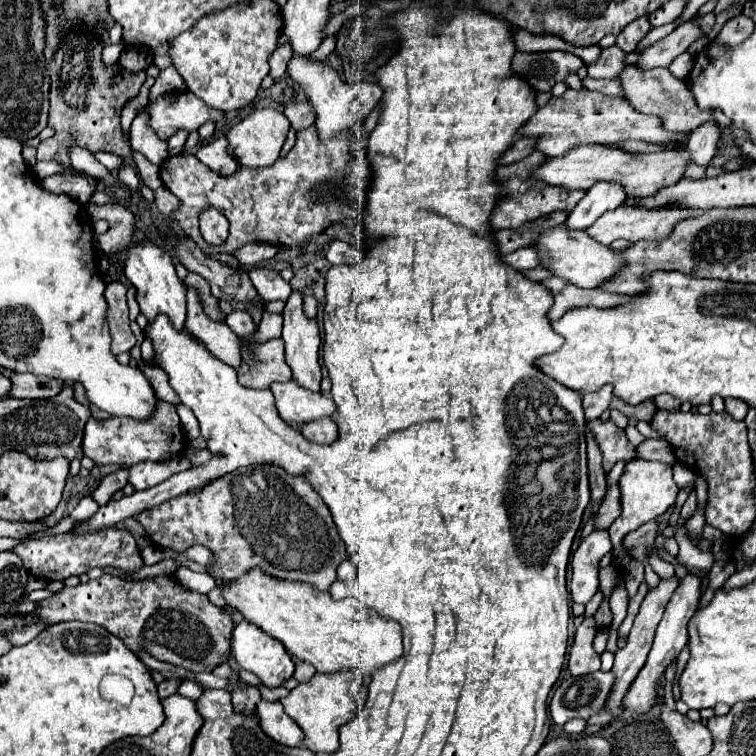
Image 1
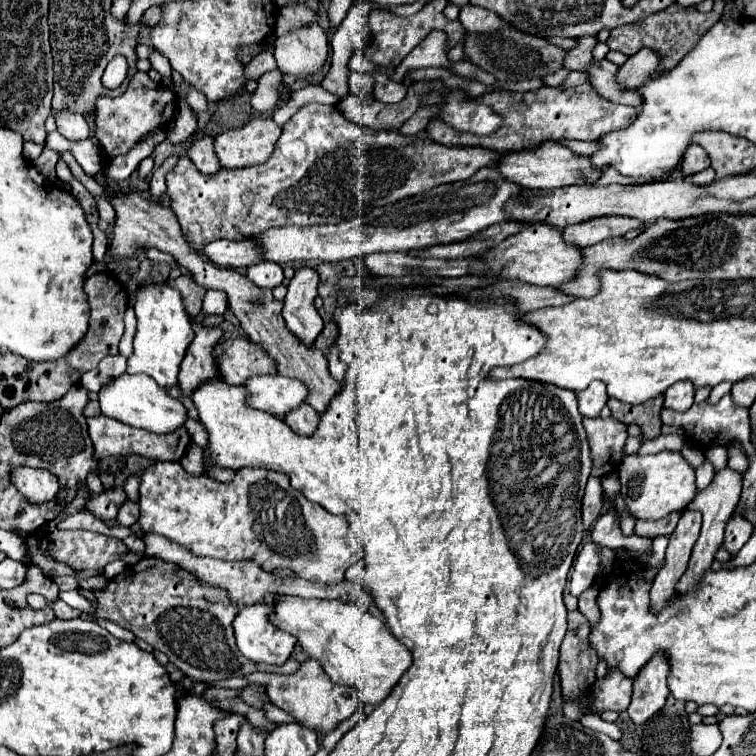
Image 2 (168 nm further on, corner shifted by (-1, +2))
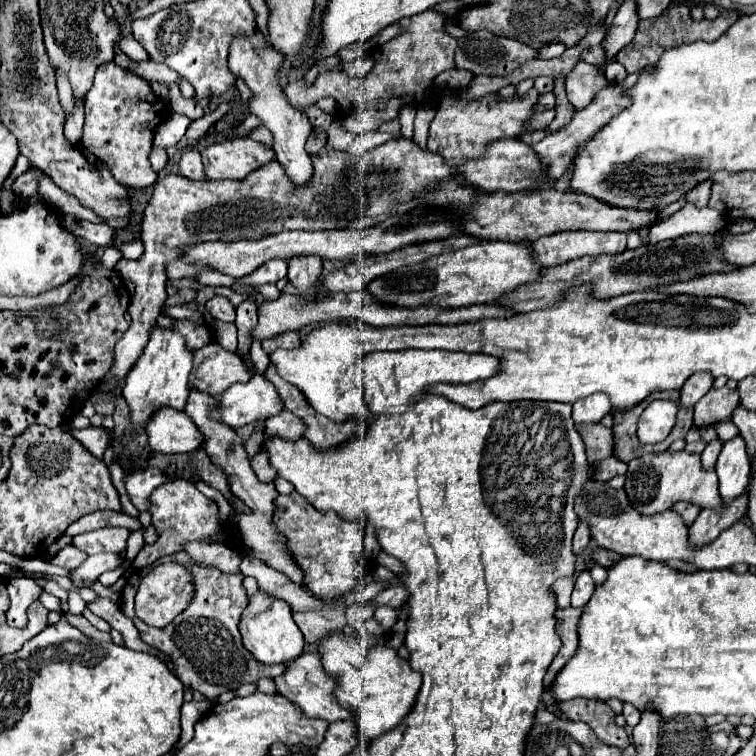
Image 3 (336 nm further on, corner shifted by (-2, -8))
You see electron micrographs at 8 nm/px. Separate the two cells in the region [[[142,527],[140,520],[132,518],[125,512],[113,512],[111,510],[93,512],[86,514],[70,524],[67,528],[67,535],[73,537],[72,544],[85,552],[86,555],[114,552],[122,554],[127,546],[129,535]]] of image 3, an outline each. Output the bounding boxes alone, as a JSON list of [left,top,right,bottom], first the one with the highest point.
[[67,510,142,537],[72,526,129,555]]

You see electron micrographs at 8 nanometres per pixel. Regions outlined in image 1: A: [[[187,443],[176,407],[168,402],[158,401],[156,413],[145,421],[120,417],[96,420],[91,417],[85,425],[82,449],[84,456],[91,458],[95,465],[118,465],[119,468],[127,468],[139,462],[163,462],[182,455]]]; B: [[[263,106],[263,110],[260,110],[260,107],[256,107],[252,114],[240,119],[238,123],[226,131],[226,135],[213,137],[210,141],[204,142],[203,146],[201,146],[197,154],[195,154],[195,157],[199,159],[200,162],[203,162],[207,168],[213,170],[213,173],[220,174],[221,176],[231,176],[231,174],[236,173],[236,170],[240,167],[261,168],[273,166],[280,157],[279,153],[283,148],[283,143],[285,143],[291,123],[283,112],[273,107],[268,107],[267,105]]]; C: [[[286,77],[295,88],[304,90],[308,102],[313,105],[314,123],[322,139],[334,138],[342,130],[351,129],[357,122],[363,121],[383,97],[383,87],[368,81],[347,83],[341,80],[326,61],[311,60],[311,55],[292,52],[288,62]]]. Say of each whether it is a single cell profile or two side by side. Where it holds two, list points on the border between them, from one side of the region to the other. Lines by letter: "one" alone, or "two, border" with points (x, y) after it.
A: one
B: two, border (224, 136), (227, 142), (226, 152), (240, 166)
C: one

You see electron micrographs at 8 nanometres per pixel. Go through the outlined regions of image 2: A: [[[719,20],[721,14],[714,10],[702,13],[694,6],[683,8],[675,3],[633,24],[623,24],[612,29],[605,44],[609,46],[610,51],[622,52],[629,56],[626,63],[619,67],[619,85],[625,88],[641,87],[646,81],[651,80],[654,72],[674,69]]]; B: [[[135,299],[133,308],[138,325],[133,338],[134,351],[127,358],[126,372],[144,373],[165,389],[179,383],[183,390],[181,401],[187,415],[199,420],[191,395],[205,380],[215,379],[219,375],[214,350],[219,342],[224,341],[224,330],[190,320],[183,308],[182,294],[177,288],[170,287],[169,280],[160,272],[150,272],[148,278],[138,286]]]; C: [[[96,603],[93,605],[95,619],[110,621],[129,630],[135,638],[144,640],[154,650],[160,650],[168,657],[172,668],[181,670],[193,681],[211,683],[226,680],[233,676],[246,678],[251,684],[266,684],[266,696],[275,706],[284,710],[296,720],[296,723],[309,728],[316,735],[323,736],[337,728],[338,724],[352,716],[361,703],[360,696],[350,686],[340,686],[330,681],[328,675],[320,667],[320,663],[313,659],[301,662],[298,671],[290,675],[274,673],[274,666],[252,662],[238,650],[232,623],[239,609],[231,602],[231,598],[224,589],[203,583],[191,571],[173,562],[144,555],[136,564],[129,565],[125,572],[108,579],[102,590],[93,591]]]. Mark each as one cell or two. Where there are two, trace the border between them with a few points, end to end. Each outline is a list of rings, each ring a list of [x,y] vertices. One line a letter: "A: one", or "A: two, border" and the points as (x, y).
A: two, border (629, 57), (644, 46), (650, 47), (659, 56), (658, 70)
B: two, border (191, 320), (190, 324), (194, 334), (181, 359), (177, 374), (178, 382)
C: two, border (273, 673), (259, 670), (246, 673), (243, 676)

